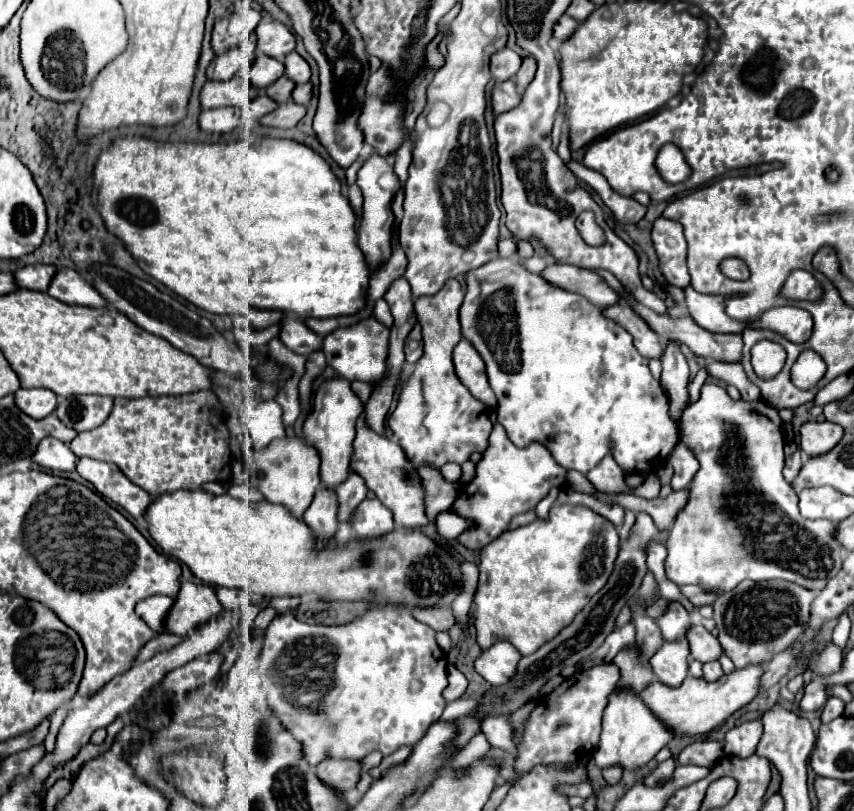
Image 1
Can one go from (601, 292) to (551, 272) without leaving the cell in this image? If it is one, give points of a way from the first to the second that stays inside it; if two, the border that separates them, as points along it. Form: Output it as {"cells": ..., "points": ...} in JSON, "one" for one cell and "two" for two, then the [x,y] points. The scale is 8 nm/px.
{"cells":"one","points":[[576,285]]}

